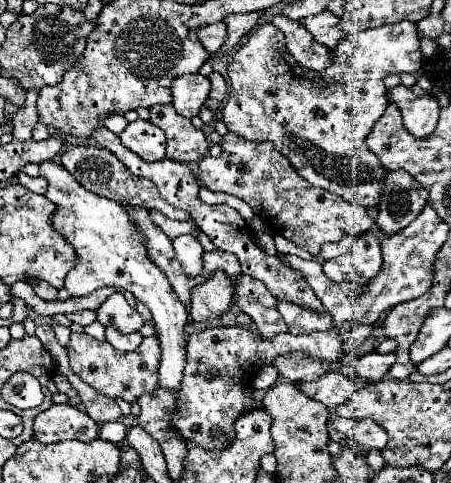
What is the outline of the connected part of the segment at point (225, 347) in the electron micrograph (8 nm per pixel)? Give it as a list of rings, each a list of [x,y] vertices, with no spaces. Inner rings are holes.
[[[242,326],[230,328],[210,328],[194,332],[186,344],[188,364],[182,378],[182,390],[176,410],[174,426],[184,434],[186,440],[200,444],[204,450],[224,450],[234,440],[234,422],[256,408],[260,402],[252,398],[252,376],[262,366],[274,364],[278,356],[292,352],[304,352],[318,362],[338,362],[346,352],[336,328],[328,332],[312,334],[280,334],[274,340],[264,340],[256,332],[250,332]]]

